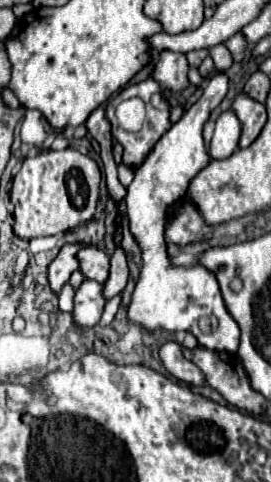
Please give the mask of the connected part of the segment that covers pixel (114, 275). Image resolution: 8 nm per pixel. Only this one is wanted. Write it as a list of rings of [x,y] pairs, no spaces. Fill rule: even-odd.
[[[117,229],[115,233],[115,243],[117,243],[117,249],[111,257],[111,271],[109,271],[109,279],[103,283],[103,297],[105,299],[111,299],[115,295],[119,295],[125,285],[127,285],[127,277],[129,277],[129,269],[127,269],[127,257],[125,257],[125,251],[121,249],[121,229]]]

